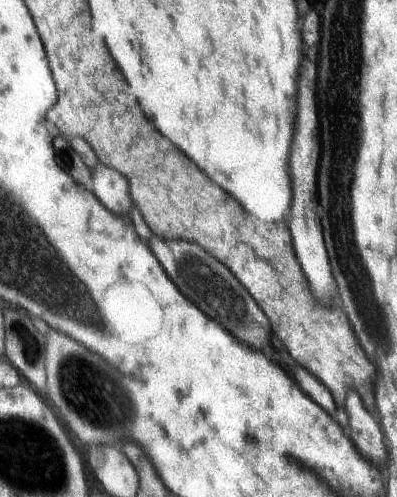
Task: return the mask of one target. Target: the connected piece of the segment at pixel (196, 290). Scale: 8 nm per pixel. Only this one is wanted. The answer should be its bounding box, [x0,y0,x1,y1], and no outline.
[148,236,272,349]

